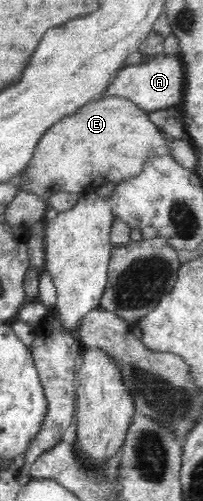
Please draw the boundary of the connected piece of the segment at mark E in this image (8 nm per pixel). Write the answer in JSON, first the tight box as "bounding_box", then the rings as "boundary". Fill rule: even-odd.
{"bounding_box":[18,96,172,200],"boundary":[[[105,96],[81,106],[43,134],[18,187],[45,200],[56,192],[94,192],[107,182],[119,183],[141,174],[143,162],[151,156],[172,155],[168,142],[168,136],[132,100]]]}

